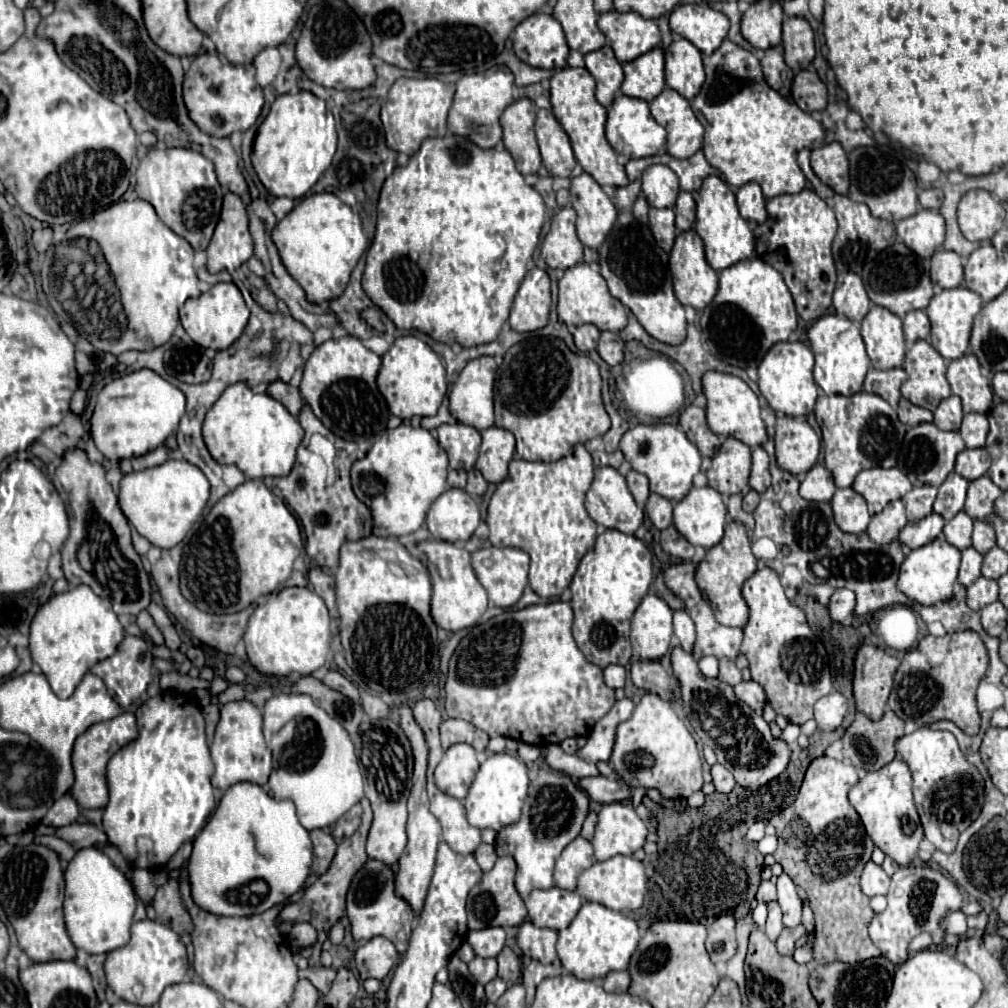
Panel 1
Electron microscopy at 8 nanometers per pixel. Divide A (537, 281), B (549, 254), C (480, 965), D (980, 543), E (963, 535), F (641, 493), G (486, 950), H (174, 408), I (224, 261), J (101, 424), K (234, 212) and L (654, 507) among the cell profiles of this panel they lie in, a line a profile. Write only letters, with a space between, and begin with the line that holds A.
A
B
C
D
E
F
G
H J
I K
L

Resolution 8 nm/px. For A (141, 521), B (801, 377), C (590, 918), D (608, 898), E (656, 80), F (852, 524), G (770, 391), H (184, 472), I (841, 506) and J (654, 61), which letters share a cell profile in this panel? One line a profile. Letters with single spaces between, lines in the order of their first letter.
A H
B G
C
D
E J
F I

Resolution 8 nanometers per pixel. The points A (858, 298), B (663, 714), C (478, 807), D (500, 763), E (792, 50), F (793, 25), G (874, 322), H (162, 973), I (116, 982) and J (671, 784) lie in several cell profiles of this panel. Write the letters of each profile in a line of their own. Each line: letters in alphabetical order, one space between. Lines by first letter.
A
B J
C D
E F
G
H I

